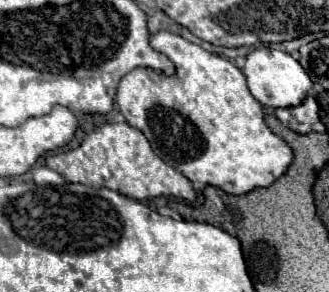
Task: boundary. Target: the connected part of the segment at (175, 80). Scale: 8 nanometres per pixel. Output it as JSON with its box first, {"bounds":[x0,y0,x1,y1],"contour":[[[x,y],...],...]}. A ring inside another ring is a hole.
{"bounds":[115,31,293,195],"contour":[[[157,31],[151,35],[149,43],[155,51],[167,55],[167,59],[175,65],[175,73],[165,75],[155,69],[137,67],[121,79],[115,103],[119,105],[119,111],[125,115],[127,123],[147,137],[151,149],[167,165],[181,171],[198,192],[206,185],[213,185],[229,195],[243,195],[257,187],[269,187],[287,171],[293,161],[293,151],[265,125],[261,103],[249,93],[241,69],[230,61],[235,55],[235,48],[212,46],[205,51],[203,47],[169,31]]]}

